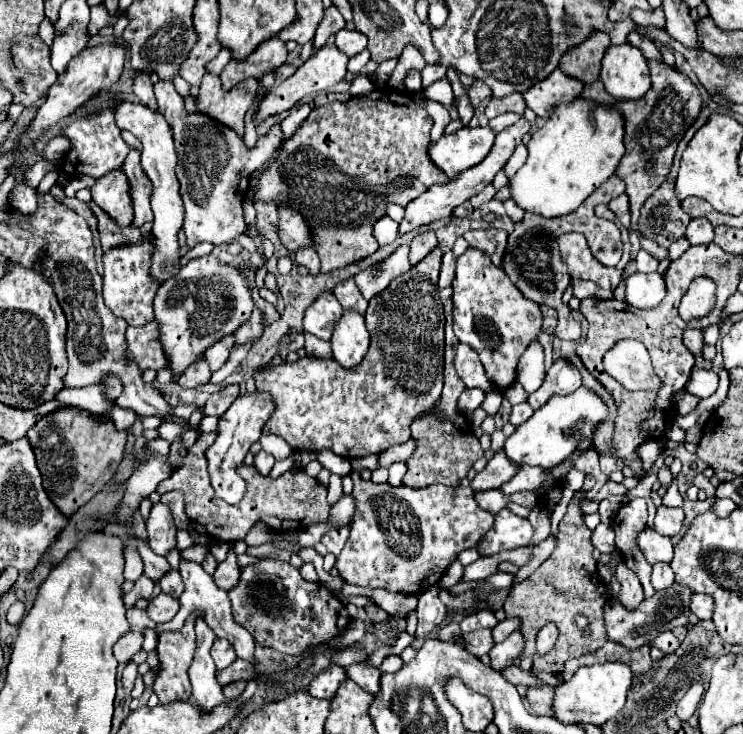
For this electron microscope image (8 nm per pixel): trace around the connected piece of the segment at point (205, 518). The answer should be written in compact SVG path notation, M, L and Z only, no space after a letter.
M216 431L210 435L200 435L198 441L188 449L188 455L184 457L184 463L180 469L176 469L170 477L158 485L158 493L167 493L173 490L184 493L186 501L186 515L196 521L206 525L206 531L212 539L218 541L240 541L246 537L246 533L252 529L254 523L262 521L264 523L264 511L266 511L266 521L270 527L276 529L276 517L278 517L278 527L284 529L304 529L306 525L314 521L324 521L328 515L328 501L326 501L326 487L320 485L316 479L308 477L302 469L292 469L280 475L278 479L264 479L256 467L248 465L248 469L240 469L240 475L246 479L246 495L236 506L227 505L214 496L213 488L209 488L209 478L203 477L203 453L214 443Z

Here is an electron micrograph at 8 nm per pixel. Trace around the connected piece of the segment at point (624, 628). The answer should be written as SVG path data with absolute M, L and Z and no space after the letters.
M676 583L670 589L662 589L656 591L650 599L644 599L640 603L640 607L636 611L628 611L624 609L614 597L608 601L608 605L604 607L604 621L606 621L606 629L608 629L608 637L612 641L618 641L630 649L636 649L640 645L646 645L648 641L652 641L658 633L662 631L670 631L678 625L690 627L698 623L698 617L692 613L692 609L688 609L688 601L692 599L692 591L684 589L684 585Z

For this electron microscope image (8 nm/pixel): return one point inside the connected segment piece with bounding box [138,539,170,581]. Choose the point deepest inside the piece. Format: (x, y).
(154, 566)

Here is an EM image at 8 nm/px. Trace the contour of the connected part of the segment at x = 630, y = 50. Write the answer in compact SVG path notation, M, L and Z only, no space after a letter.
M630 43L606 49L600 77L606 91L622 99L640 99L650 89L648 59Z

